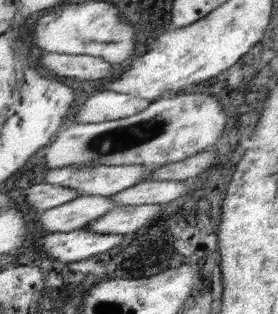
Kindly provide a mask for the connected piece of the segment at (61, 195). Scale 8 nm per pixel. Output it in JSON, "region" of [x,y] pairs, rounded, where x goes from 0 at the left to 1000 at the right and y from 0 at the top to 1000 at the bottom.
{"region":[[[155,580],[83,602],[79,618],[90,621],[90,653],[140,678],[223,656],[277,624],[291,624],[266,602]]]}

